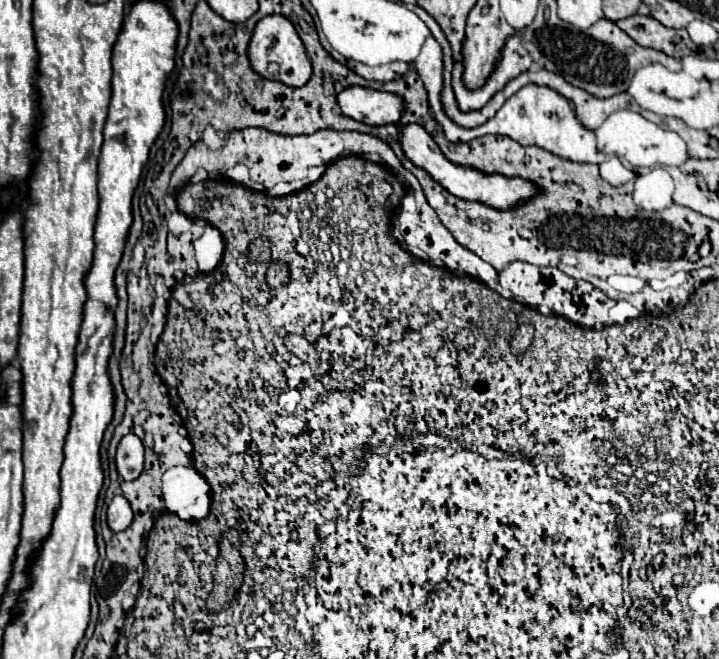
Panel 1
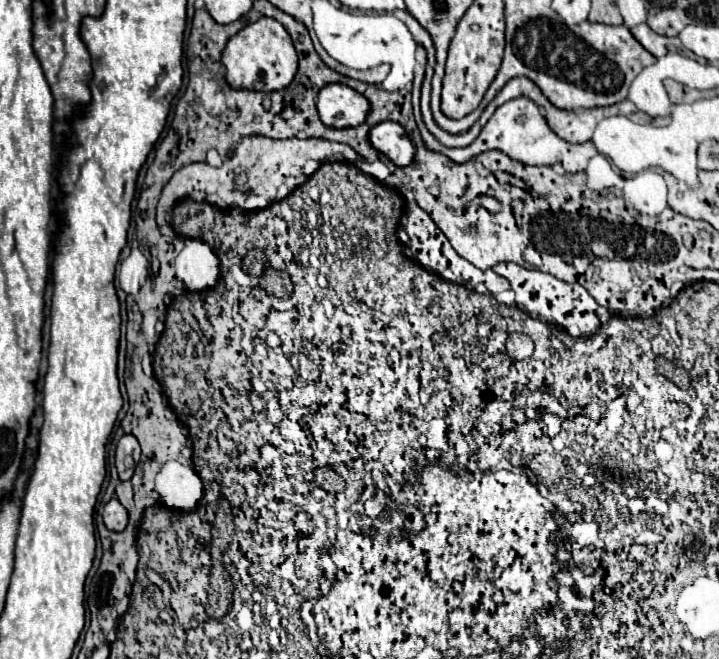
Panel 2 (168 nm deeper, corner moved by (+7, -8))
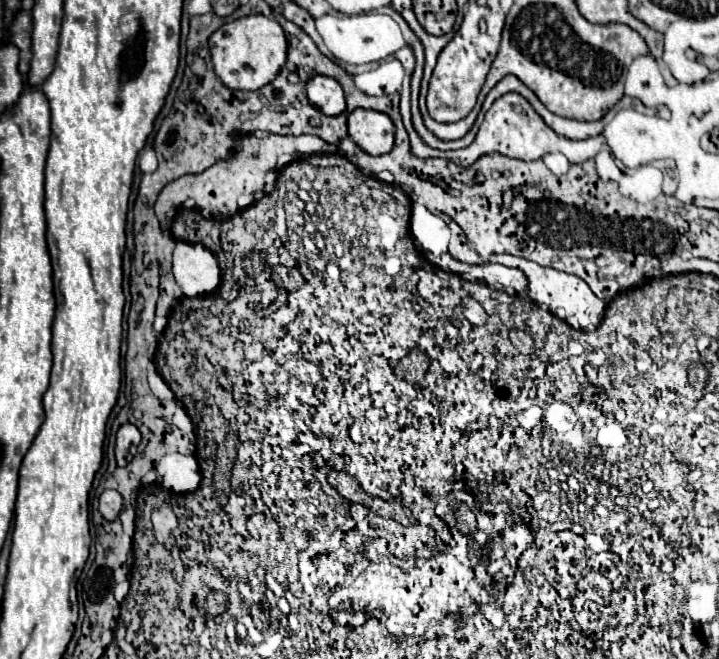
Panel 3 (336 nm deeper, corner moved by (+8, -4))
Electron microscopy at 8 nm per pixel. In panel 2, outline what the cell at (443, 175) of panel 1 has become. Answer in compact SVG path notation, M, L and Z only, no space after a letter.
M380 122L370 130L372 146L388 156L396 166L410 166L416 156L416 146L398 122Z

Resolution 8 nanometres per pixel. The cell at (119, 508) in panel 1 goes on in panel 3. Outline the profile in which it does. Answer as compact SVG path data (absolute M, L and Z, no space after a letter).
M103 490L103 494L99 496L99 512L103 514L105 520L117 520L121 506L123 498L117 490Z

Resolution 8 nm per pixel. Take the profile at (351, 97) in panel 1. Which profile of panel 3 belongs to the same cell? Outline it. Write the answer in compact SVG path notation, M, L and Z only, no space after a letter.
M313 76L307 84L309 104L327 116L339 116L345 112L345 96L343 88L335 78L329 76Z

